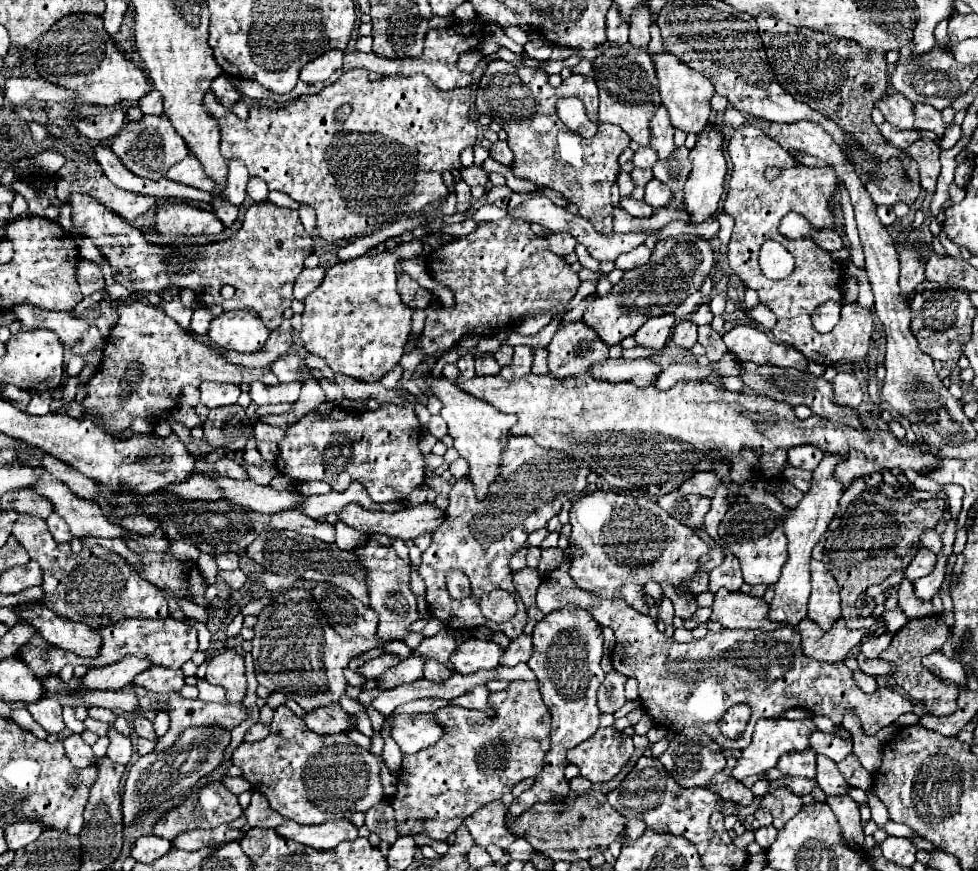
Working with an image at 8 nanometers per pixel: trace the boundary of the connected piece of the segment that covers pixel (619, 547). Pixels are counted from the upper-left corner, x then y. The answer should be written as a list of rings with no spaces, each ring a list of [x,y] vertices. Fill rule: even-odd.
[[[614,491],[586,493],[572,505],[570,525],[572,535],[568,541],[582,551],[570,565],[574,583],[602,598],[622,597],[643,614],[648,614],[649,606],[641,606],[641,598],[637,598],[639,595],[633,598],[631,588],[638,590],[646,581],[668,581],[680,595],[690,593],[682,581],[698,571],[698,559],[710,551],[708,543],[700,539],[692,527],[666,515],[648,495],[630,497]]]

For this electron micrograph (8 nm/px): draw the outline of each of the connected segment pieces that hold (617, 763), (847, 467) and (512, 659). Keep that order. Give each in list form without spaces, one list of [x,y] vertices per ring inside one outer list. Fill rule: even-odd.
[[[600,727],[590,739],[586,739],[586,743],[580,743],[578,747],[572,747],[570,753],[566,753],[568,763],[576,765],[580,769],[580,775],[586,777],[588,781],[610,781],[622,767],[624,763],[632,757],[634,753],[634,745],[632,745],[632,737],[624,735],[622,731],[616,731],[614,727]]]
[[[850,449],[850,455],[834,469],[834,477],[842,483],[846,491],[856,477],[864,477],[872,471],[878,471],[878,467],[872,461],[868,461],[858,449]]]
[[[518,635],[518,639],[514,639],[514,641],[508,645],[506,655],[502,657],[502,665],[514,667],[514,665],[518,665],[518,663],[528,661],[532,653],[534,653],[532,637],[530,637],[530,635]]]

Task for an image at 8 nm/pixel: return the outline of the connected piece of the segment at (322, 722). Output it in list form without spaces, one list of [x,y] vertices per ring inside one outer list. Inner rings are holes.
[[[340,705],[322,707],[304,715],[306,725],[321,735],[342,733],[348,727],[346,711]]]

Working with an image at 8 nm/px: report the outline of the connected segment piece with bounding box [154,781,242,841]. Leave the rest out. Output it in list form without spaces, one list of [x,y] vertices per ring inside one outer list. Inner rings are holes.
[[[214,781],[214,783],[198,789],[190,797],[186,797],[184,803],[178,805],[176,809],[168,811],[168,815],[164,815],[156,823],[154,835],[164,837],[168,841],[174,841],[184,831],[192,831],[192,829],[214,829],[214,827],[218,827],[222,823],[232,823],[240,815],[242,815],[242,807],[238,805],[238,797],[234,793],[226,791],[226,787],[222,785],[222,781]]]

